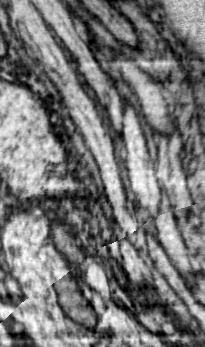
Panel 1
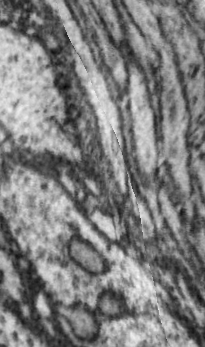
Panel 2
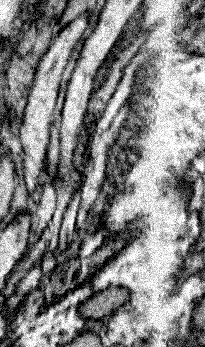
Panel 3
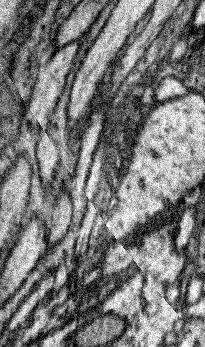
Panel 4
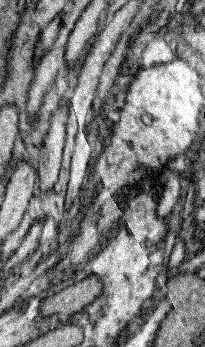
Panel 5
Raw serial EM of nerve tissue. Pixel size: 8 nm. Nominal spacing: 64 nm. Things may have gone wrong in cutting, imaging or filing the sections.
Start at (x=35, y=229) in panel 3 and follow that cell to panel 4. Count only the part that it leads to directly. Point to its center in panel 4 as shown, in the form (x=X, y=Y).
(x=64, y=209)

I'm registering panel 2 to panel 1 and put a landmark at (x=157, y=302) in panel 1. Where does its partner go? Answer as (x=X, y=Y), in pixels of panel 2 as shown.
(x=169, y=271)

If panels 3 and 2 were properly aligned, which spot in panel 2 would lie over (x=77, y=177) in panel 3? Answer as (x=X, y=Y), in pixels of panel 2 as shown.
(x=131, y=162)

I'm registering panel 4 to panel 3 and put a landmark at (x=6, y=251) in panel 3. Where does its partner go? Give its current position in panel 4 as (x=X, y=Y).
(x=13, y=271)

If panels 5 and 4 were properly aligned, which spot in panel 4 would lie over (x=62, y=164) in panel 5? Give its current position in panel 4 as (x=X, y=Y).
(x=79, y=202)

